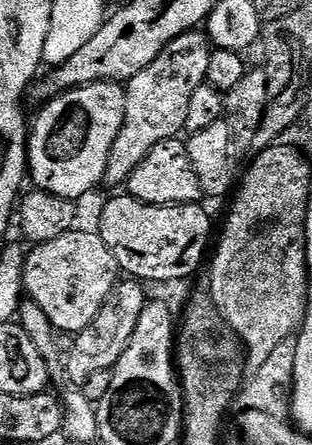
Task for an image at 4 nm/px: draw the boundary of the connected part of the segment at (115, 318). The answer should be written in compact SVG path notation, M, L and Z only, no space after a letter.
M121 281L109 296L108 303L102 308L99 316L81 334L75 335L74 350L66 354L66 374L69 379L72 377L76 381L73 383L83 384L95 373L112 370L118 364L118 360L126 352L130 340L134 340L134 328L138 328L138 320L142 320L142 312L150 301L149 295L144 295L143 289L145 290L145 287L139 281Z

